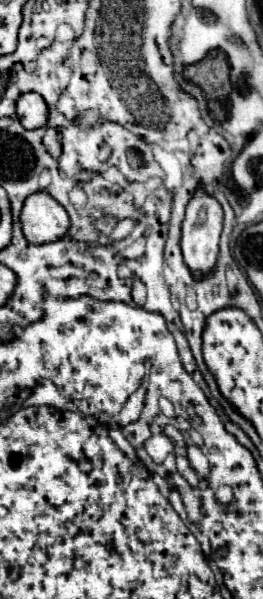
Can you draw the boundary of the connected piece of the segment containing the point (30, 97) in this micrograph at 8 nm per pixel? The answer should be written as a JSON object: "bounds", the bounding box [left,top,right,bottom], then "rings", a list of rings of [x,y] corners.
{"bounds":[16,92,48,130],"rings":[[[36,92],[22,94],[16,104],[18,104],[18,110],[16,110],[18,118],[26,130],[42,128],[48,122],[48,104],[40,94]]]}

